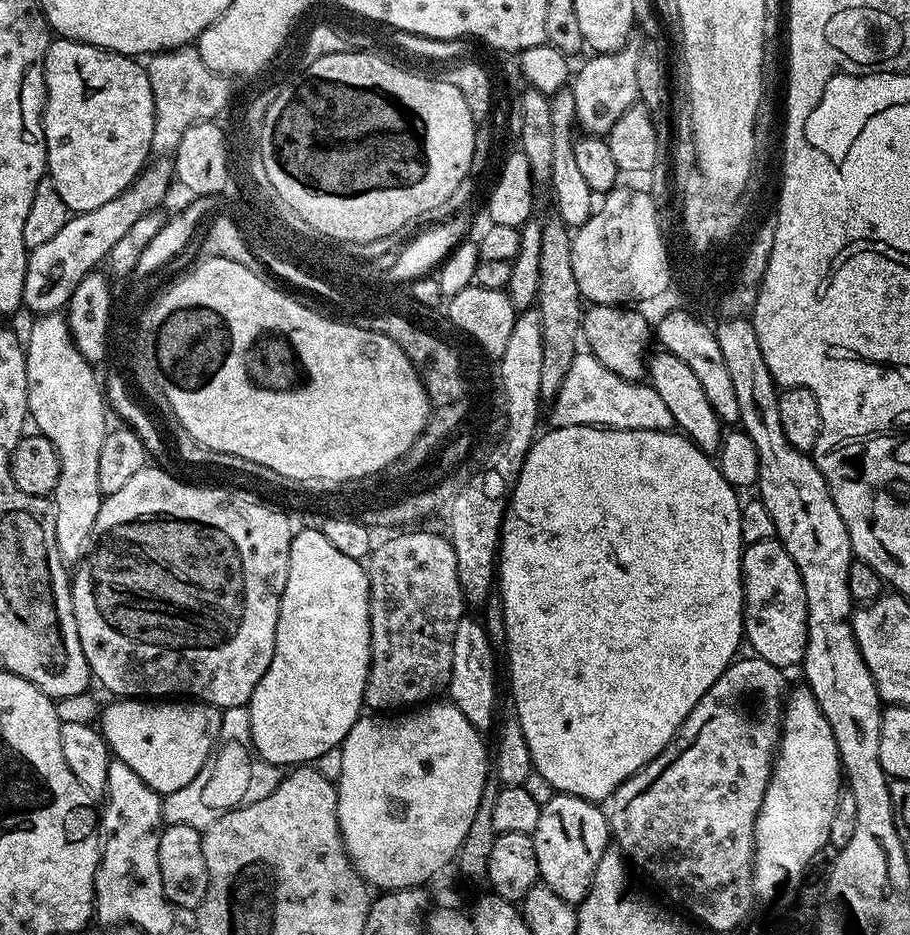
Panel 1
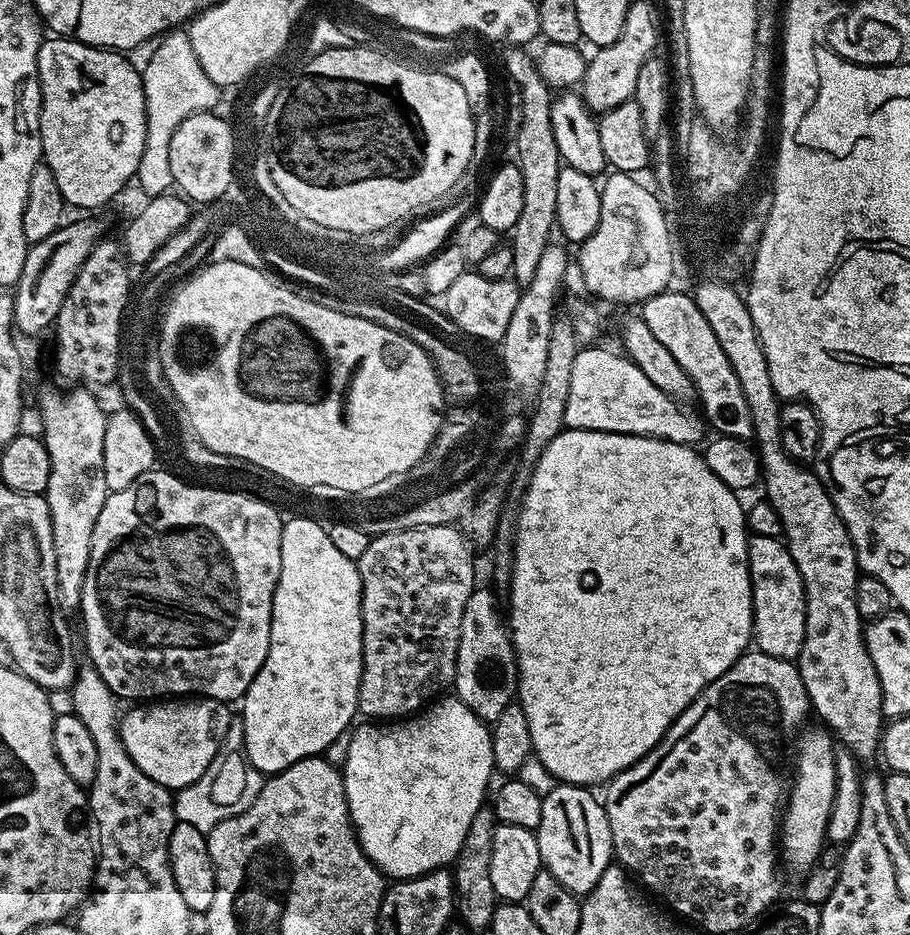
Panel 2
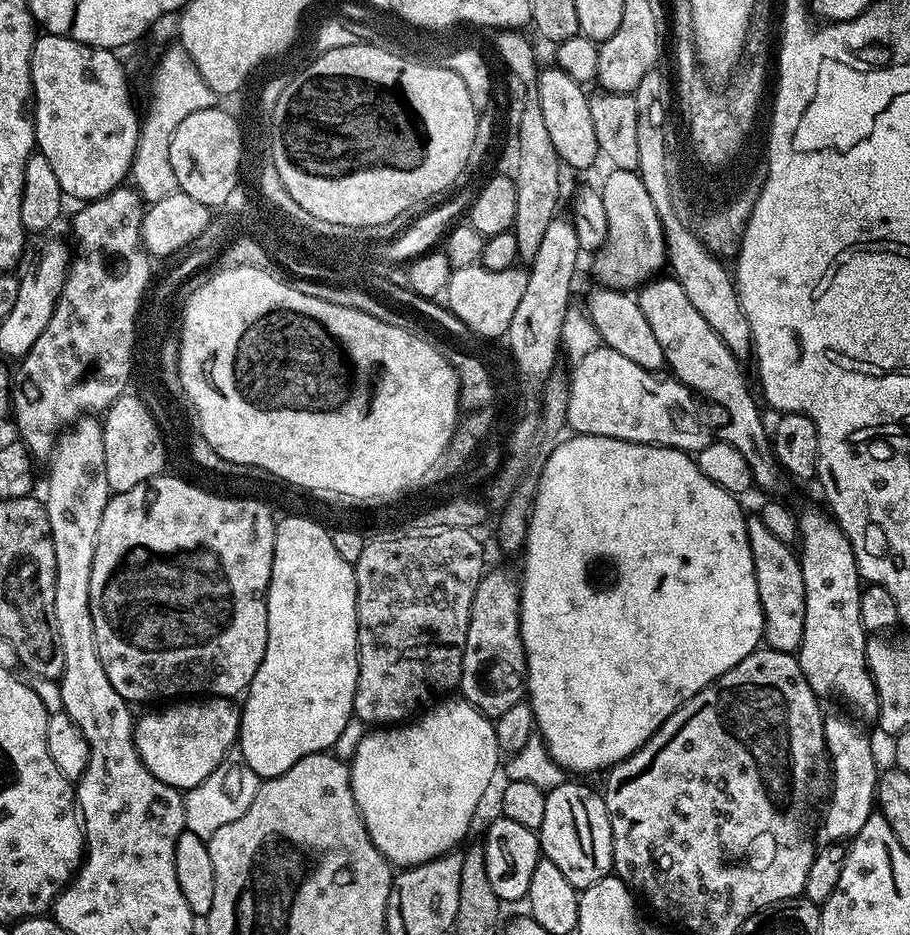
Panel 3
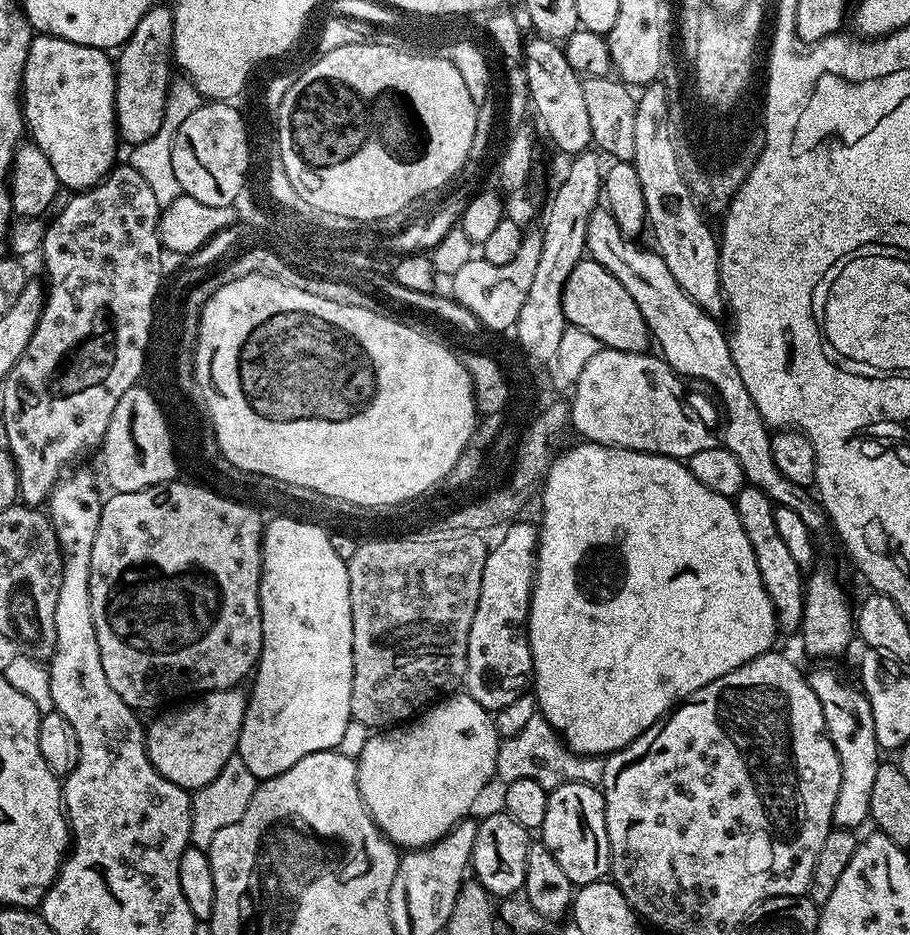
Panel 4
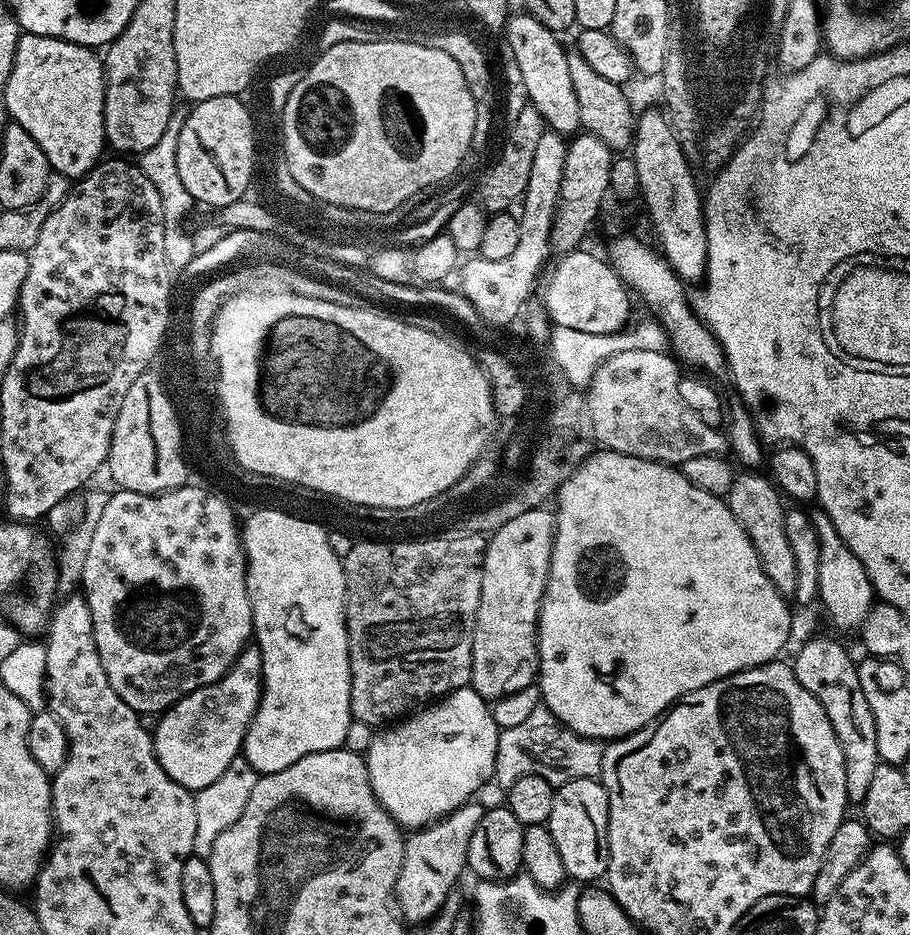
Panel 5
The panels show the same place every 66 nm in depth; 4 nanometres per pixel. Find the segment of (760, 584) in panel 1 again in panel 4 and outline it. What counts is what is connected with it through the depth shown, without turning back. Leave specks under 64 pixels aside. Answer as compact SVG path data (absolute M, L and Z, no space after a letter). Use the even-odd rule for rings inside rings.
M745 486L734 497L736 513L746 530L746 538L750 538L750 546L754 550L754 558L758 562L758 574L762 574L762 586L766 586L766 594L770 594L770 602L776 611L776 623L781 629L795 633L804 617L804 585L805 573L794 562L790 549L782 537L778 535L778 526L774 524L774 501L762 490Z

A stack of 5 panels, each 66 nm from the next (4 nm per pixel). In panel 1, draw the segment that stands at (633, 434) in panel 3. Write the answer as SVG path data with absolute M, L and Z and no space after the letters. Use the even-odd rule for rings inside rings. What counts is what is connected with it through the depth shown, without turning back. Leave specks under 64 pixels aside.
M580 350L573 359L573 364L566 372L565 380L558 389L555 399L551 401L553 428L565 428L566 426L603 426L605 428L629 428L630 430L658 430L667 432L673 427L674 421L666 402L653 390L647 382L637 382L622 378L608 370L606 366L587 350Z

